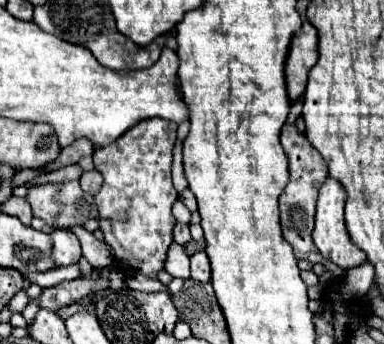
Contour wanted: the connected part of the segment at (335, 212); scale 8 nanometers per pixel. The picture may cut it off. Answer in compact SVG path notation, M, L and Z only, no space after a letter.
M327 177L327 181L321 185L319 189L319 201L317 201L317 215L315 215L315 229L313 229L313 241L319 249L319 253L333 261L337 267L341 269L351 269L357 267L361 263L367 261L367 255L363 249L359 249L357 245L351 243L351 237L347 233L345 227L345 201L347 201L347 193L343 189L343 185L331 177Z

